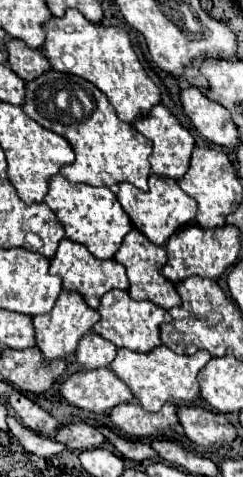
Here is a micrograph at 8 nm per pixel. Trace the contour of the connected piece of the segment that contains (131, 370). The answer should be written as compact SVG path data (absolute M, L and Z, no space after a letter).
M158 345L148 353L134 353L130 349L118 349L116 359L110 363L110 369L128 385L132 395L146 411L160 411L166 401L174 403L192 403L200 397L200 387L196 381L198 371L212 359L208 351L198 351L196 355L178 355L166 345Z

